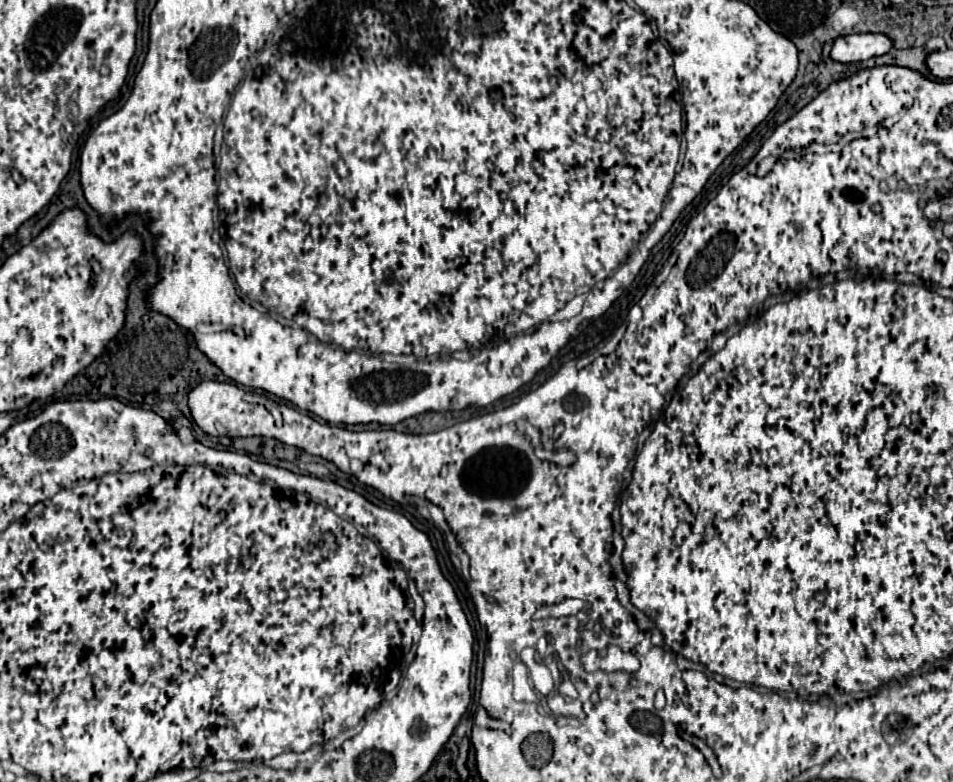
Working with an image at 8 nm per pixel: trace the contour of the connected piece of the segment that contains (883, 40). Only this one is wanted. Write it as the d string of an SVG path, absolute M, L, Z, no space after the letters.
M850 34L834 42L830 58L842 64L850 64L888 54L892 48L894 42L886 34Z

